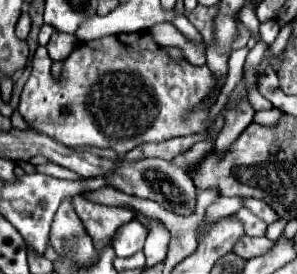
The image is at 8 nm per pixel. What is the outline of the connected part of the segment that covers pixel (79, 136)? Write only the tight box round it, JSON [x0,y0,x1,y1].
[18,33,220,153]

